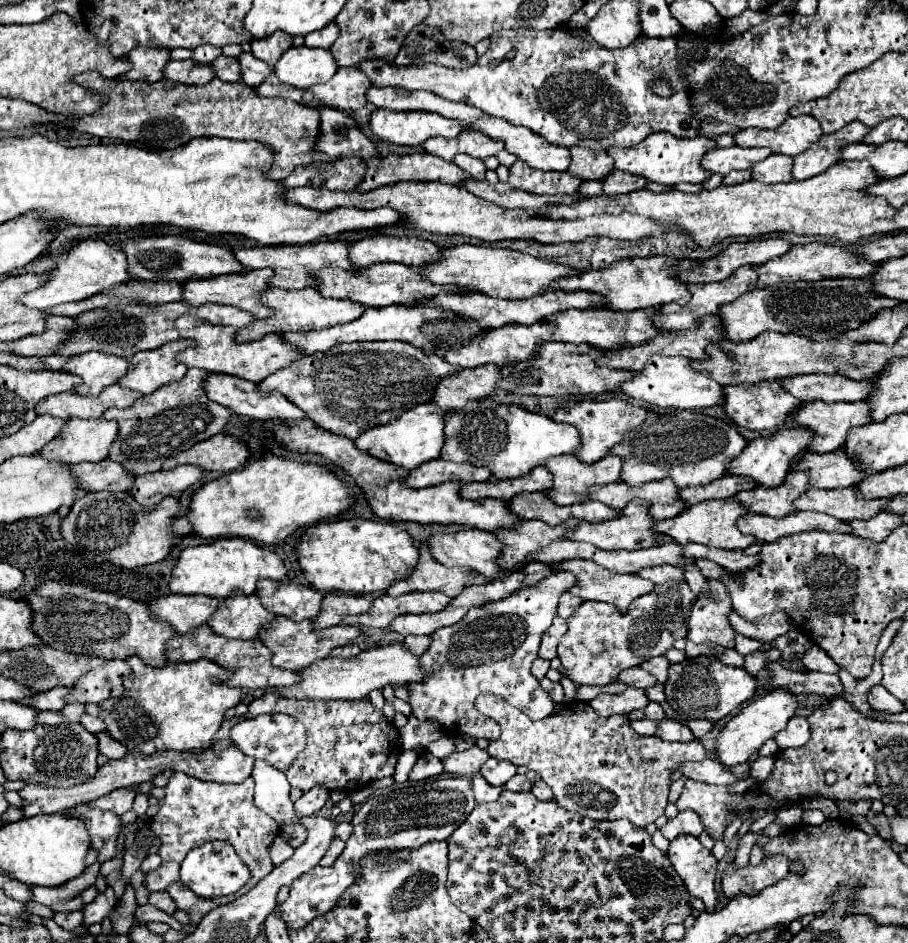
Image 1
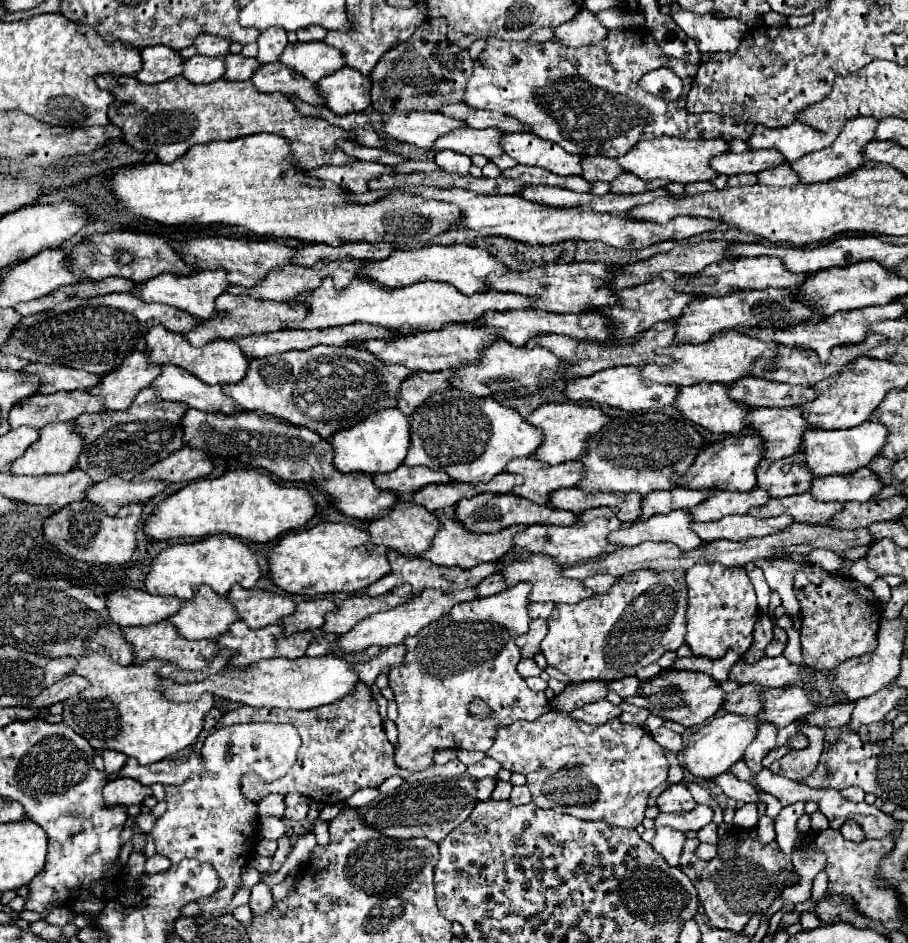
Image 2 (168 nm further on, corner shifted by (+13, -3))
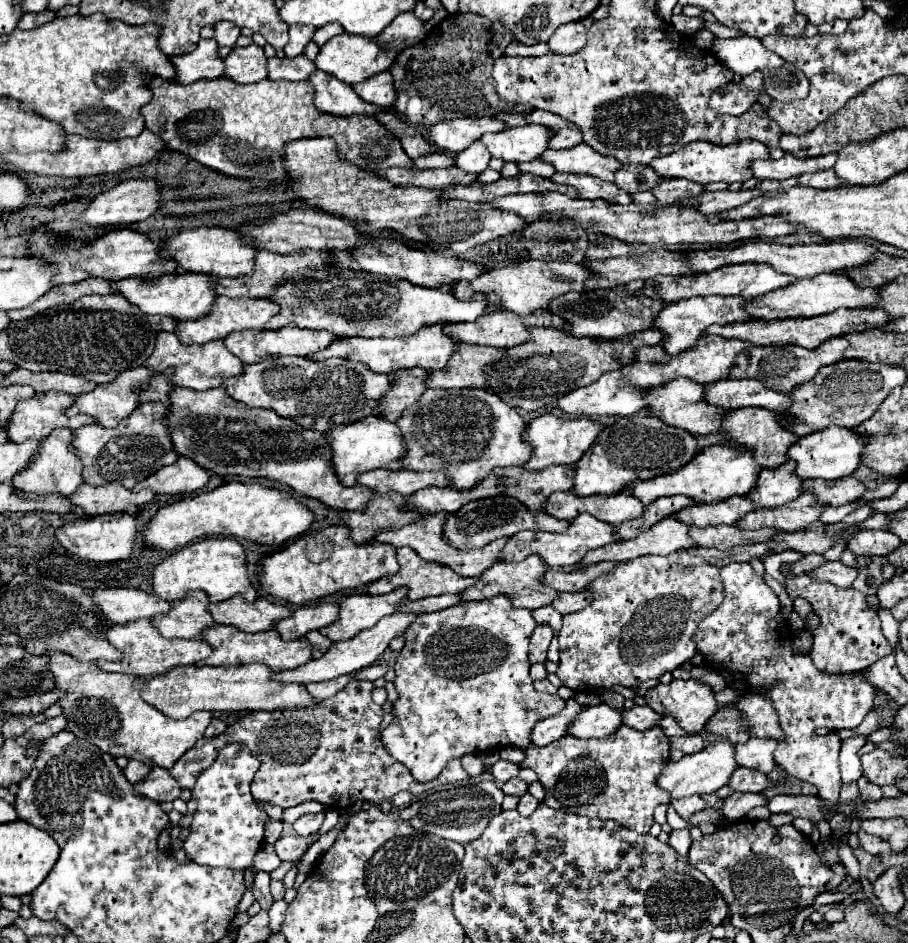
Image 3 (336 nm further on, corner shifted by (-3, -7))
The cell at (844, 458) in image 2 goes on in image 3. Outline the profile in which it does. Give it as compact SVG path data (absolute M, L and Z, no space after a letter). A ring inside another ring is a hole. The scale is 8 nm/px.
M824 428L824 432L814 432L804 438L800 438L792 448L790 448L790 458L796 462L796 474L806 480L806 478L822 478L822 480L840 480L844 476L850 476L862 462L864 450L868 444L868 436L856 434L850 428Z

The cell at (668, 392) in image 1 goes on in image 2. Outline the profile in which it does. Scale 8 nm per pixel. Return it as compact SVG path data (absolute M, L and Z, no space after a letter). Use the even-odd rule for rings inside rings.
M618 366L618 368L610 368L610 370L600 370L592 376L584 376L584 378L574 378L564 386L564 396L570 402L594 402L600 406L612 406L612 408L620 408L626 412L644 412L644 410L660 410L664 406L674 404L676 396L678 396L678 388L676 386L668 386L668 384L656 384L646 380L640 374L638 366Z

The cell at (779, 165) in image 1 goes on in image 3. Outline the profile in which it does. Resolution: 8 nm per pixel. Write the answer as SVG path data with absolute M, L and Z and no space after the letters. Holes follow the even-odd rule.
M822 170L822 172L798 176L798 184L812 188L838 188L840 180L836 180L836 174L832 170Z

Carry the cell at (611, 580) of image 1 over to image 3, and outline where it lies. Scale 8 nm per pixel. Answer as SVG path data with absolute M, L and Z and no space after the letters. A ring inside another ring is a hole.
M528 556L522 562L500 562L500 564L494 564L492 568L488 568L488 572L482 572L480 584L466 588L462 598L464 600L484 600L484 598L492 598L496 594L504 594L504 596L510 596L512 604L516 604L518 608L536 610L536 608L552 604L560 596L558 590L554 590L542 582L546 570L548 570L548 566L540 556Z

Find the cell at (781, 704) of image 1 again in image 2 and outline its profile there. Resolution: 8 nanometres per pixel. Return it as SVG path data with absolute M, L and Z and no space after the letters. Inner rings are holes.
M724 714L724 716L714 718L712 722L708 722L706 726L702 726L700 730L696 730L690 736L690 742L684 748L684 756L680 760L682 768L686 768L692 776L702 778L702 780L716 778L716 776L724 774L724 772L728 772L730 766L736 764L742 758L746 746L754 740L756 720L758 718L746 720L746 718L738 716L738 714Z

